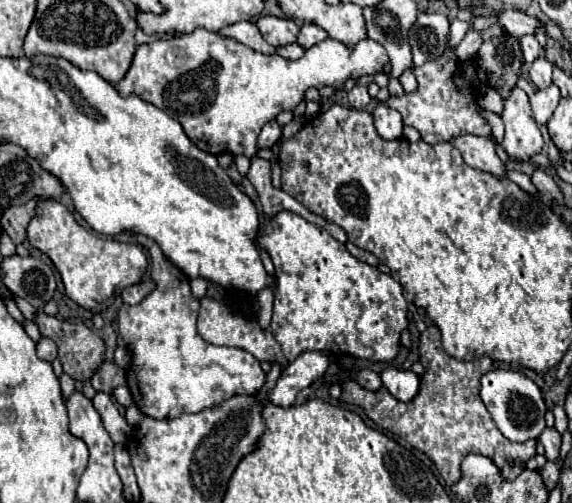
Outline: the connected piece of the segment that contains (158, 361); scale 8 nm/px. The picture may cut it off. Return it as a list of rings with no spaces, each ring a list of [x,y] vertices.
[[[146,235],[136,237],[142,247],[148,249],[152,257],[152,279],[156,281],[156,289],[138,305],[122,305],[118,311],[118,331],[130,349],[132,365],[126,369],[126,381],[130,393],[134,397],[136,407],[152,419],[176,419],[182,413],[200,413],[206,407],[218,405],[232,395],[254,395],[266,381],[266,373],[260,367],[260,361],[252,357],[248,351],[238,347],[220,347],[206,343],[196,331],[198,307],[200,301],[190,293],[190,281],[186,275],[170,263],[162,249]]]

